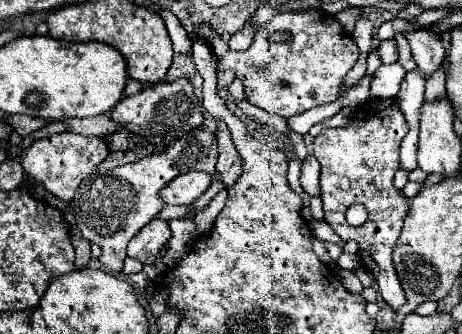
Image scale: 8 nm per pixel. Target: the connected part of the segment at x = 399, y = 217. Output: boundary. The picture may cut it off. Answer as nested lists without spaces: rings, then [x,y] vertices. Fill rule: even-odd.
[[[376,100],[360,104],[354,118],[344,128],[322,130],[314,140],[314,156],[322,166],[320,188],[324,202],[324,220],[342,240],[356,240],[360,246],[362,265],[374,276],[384,302],[400,310],[406,304],[404,290],[394,270],[392,250],[400,234],[404,216],[410,210],[410,200],[402,190],[394,186],[394,172],[400,166],[400,142],[408,134],[408,122],[398,108],[396,100]],[[354,202],[360,202],[368,210],[364,226],[350,226],[346,222],[346,210]]]

